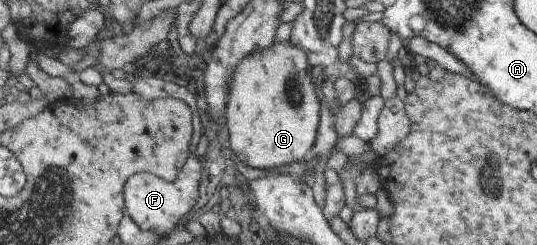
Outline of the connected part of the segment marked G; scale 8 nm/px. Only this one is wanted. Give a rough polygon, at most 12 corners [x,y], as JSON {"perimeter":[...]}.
{"perimeter":[[289,40],[237,64],[232,151],[257,169],[308,159],[321,121]]}

